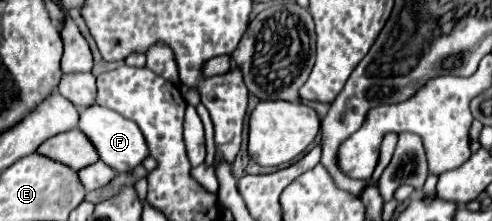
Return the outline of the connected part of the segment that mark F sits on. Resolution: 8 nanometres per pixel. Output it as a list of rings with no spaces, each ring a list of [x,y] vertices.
[[[100,105],[80,109],[78,127],[80,127],[82,133],[88,135],[90,141],[96,143],[96,151],[100,153],[100,161],[104,161],[106,165],[110,165],[118,173],[128,173],[128,171],[136,169],[138,165],[142,165],[142,161],[146,157],[150,157],[148,143],[146,143],[144,135],[140,133],[140,129],[134,125],[134,121],[120,117],[118,113],[114,113],[110,109],[104,109]]]

